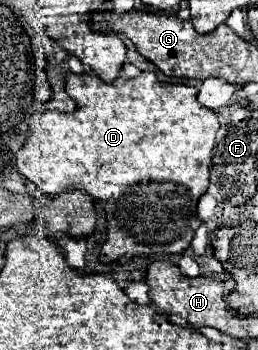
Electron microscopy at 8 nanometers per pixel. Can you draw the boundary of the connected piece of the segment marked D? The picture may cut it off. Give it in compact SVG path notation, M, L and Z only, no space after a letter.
M141 71L135 79L121 81L121 83L117 79L113 83L103 83L97 75L91 75L91 73L67 73L65 75L65 91L69 93L71 99L75 99L77 109L71 115L63 115L59 111L51 111L51 109L43 107L41 111L37 111L31 117L31 121L29 121L29 139L25 141L25 145L17 153L17 171L23 177L27 177L29 181L37 183L39 189L47 195L57 195L57 191L67 191L67 189L83 189L83 191L91 193L91 197L95 201L101 203L101 207L107 215L107 221L109 221L109 235L107 235L107 241L101 247L101 257L99 257L103 263L113 263L123 255L163 257L163 255L183 253L191 245L193 235L195 235L197 227L201 225L201 221L197 217L197 201L209 187L209 165L211 165L213 149L215 149L215 135L221 127L219 119L217 119L217 113L203 107L197 101L197 87L159 81L153 71Z

